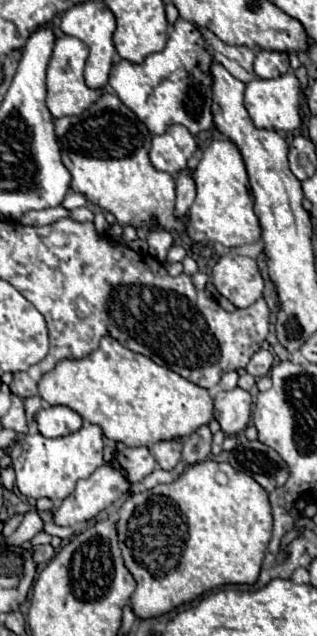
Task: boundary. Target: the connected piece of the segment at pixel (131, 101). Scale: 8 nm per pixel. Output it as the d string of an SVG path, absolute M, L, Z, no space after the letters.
M179 19L169 33L169 41L167 47L155 55L149 55L145 59L145 63L141 65L133 65L127 61L119 61L113 65L111 75L109 75L109 83L113 87L113 91L119 95L119 99L123 99L123 103L135 111L135 115L147 125L147 129L153 135L163 135L171 125L179 123L185 125L193 135L207 131L213 127L213 119L211 119L211 77L209 73L209 65L211 65L213 57L205 47L205 41L201 37L201 33L197 31L197 27L185 19Z

